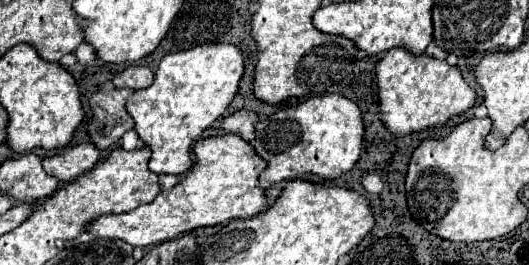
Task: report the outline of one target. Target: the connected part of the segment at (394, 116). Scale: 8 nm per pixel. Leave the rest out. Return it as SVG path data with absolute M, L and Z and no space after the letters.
M393 48L377 62L377 86L381 120L395 136L439 126L449 116L469 110L477 98L477 92L465 82L457 66L449 66L445 60L429 54L411 54L405 48Z

